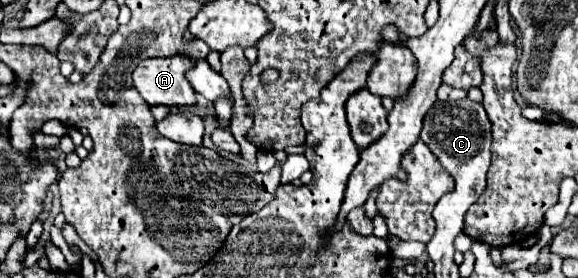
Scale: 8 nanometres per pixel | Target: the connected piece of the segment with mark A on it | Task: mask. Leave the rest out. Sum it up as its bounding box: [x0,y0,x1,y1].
[132,56,196,106]

